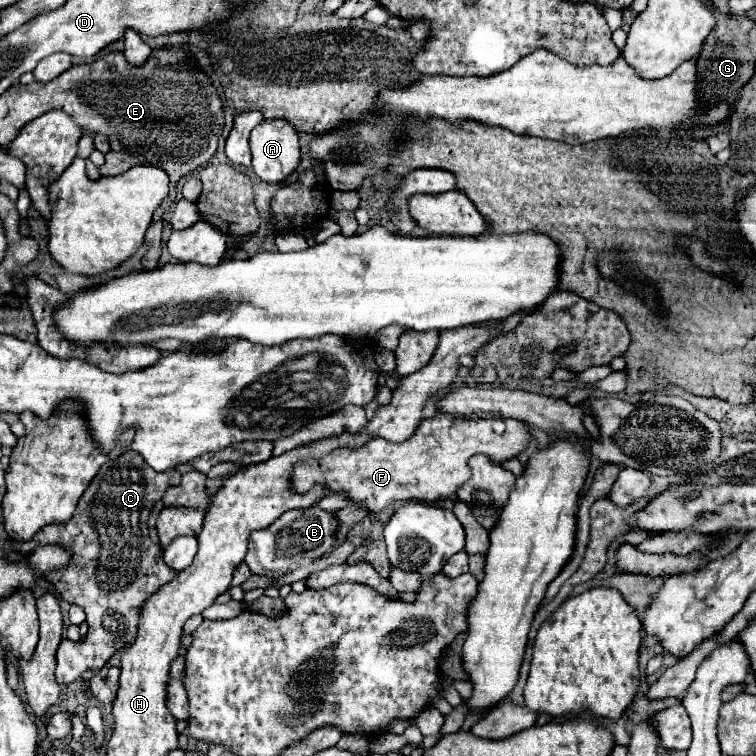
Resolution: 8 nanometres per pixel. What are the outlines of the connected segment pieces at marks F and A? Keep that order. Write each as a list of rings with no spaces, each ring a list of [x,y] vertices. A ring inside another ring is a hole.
[[[438,412],[436,416],[422,420],[418,430],[404,442],[392,444],[388,440],[372,438],[354,450],[338,448],[318,460],[298,462],[292,474],[292,488],[296,492],[308,492],[312,484],[326,484],[334,492],[344,490],[352,502],[362,504],[372,512],[380,512],[398,500],[438,504],[452,498],[472,476],[468,460],[474,454],[484,454],[492,464],[502,464],[504,460],[518,456],[530,440],[532,434],[520,420],[462,418]]]
[[[266,120],[250,136],[252,168],[268,184],[284,182],[302,162],[298,134],[288,120]]]

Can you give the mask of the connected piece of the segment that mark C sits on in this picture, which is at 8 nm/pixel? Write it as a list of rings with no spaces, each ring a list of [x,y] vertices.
[[[124,452],[100,468],[88,490],[82,494],[70,522],[42,528],[32,542],[12,544],[12,550],[20,554],[32,552],[38,544],[52,542],[72,550],[74,556],[68,568],[50,574],[46,580],[56,586],[58,594],[66,602],[78,604],[86,610],[90,630],[82,642],[82,652],[92,670],[100,670],[116,650],[132,644],[146,598],[178,574],[164,564],[162,548],[148,538],[148,516],[160,498],[166,506],[194,506],[208,510],[212,504],[212,496],[206,490],[206,474],[192,470],[182,476],[176,468],[156,472],[140,454]]]

